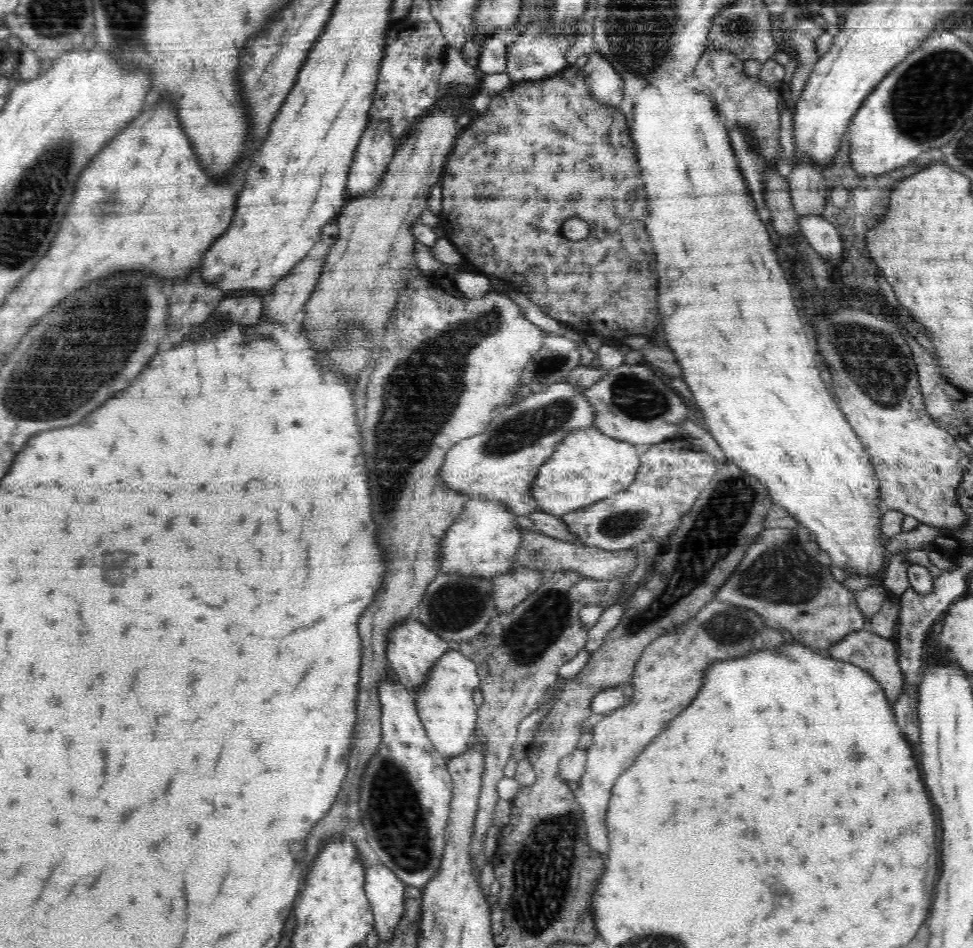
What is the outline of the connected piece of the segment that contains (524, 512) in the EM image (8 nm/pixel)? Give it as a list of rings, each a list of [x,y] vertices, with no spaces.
[[[568,379],[550,385],[545,391],[522,397],[510,408],[500,410],[486,432],[454,444],[440,469],[442,483],[462,496],[486,497],[508,507],[512,515],[528,517],[539,506],[531,488],[538,470],[550,461],[554,448],[574,430],[595,426],[596,411],[582,388]]]

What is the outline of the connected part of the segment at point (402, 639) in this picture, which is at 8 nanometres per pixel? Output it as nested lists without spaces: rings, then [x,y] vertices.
[[[415,617],[402,620],[396,628],[386,632],[386,658],[391,674],[402,683],[408,691],[418,692],[422,684],[426,684],[432,666],[448,652],[448,643],[442,640],[436,632],[432,632],[425,624],[418,622]]]

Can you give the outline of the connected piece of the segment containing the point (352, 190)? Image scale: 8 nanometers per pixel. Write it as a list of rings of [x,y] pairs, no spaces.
[[[387,120],[368,121],[346,181],[351,199],[378,188],[396,150],[397,143],[389,135]]]

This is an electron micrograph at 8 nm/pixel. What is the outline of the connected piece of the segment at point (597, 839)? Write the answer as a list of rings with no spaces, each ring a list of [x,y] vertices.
[[[712,600],[693,619],[674,627],[644,649],[630,678],[633,696],[623,707],[606,714],[595,725],[592,744],[586,750],[585,773],[573,791],[587,828],[587,843],[592,850],[600,852],[600,856],[606,856],[608,852],[607,808],[618,776],[636,762],[656,735],[666,730],[670,720],[688,708],[701,690],[705,670],[712,663],[752,652],[753,638],[764,628],[764,620],[757,612]]]

